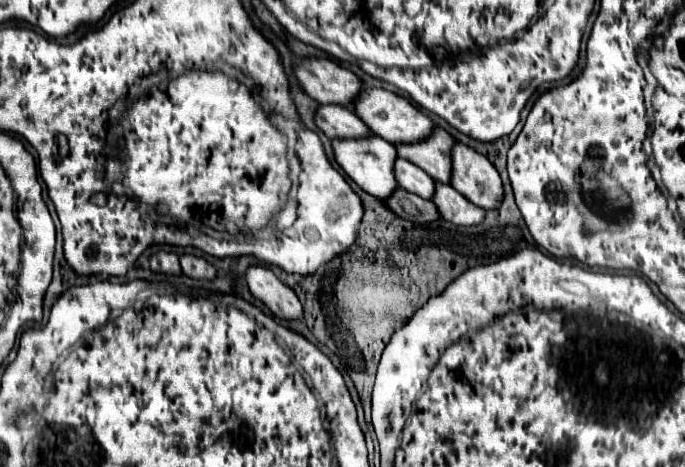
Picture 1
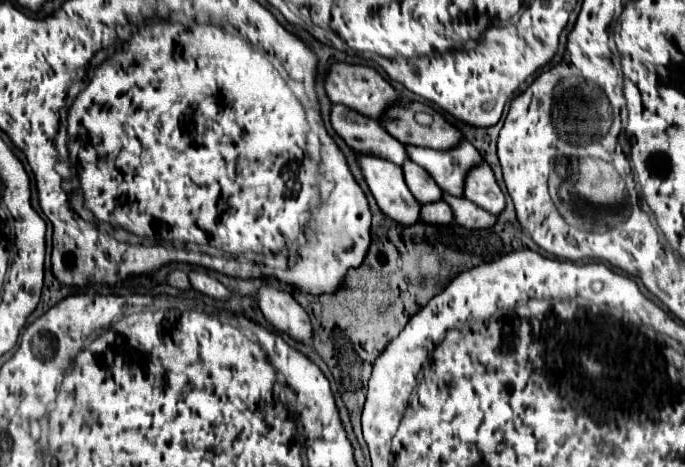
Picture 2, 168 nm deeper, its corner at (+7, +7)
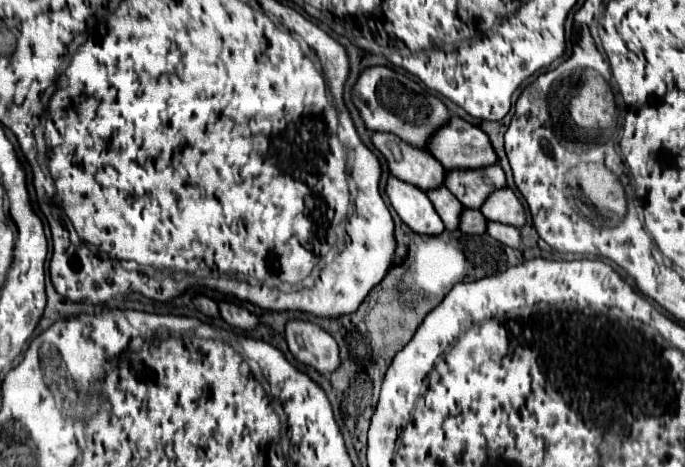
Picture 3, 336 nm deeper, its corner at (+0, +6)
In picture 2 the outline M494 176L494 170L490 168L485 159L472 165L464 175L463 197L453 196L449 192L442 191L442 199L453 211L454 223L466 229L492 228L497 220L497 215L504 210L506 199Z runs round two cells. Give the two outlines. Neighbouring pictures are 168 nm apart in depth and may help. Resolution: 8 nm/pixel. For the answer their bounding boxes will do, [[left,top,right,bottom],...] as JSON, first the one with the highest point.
[[463,159,506,215],[442,191,497,229]]

